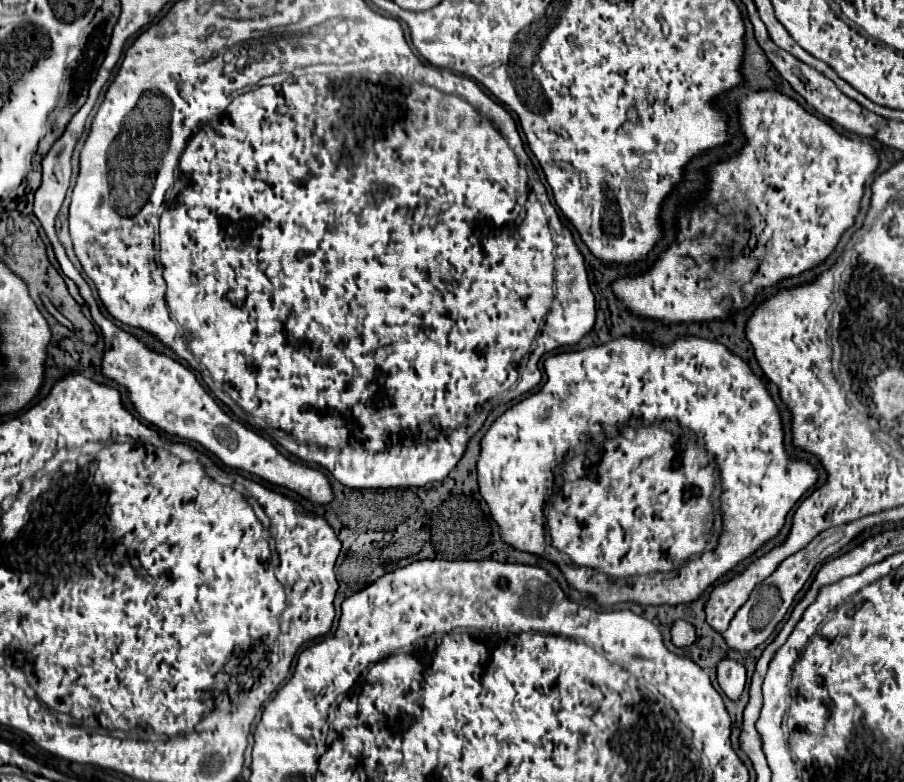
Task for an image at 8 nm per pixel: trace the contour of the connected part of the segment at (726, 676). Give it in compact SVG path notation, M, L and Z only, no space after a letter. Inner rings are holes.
M721 660L717 666L717 680L721 690L727 694L727 698L731 700L739 700L743 690L745 690L745 668L735 662L735 660Z

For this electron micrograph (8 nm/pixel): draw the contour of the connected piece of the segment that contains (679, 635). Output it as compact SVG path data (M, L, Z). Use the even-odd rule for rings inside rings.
M677 620L671 628L671 636L673 636L673 644L677 648L687 648L695 642L695 628L685 620Z

